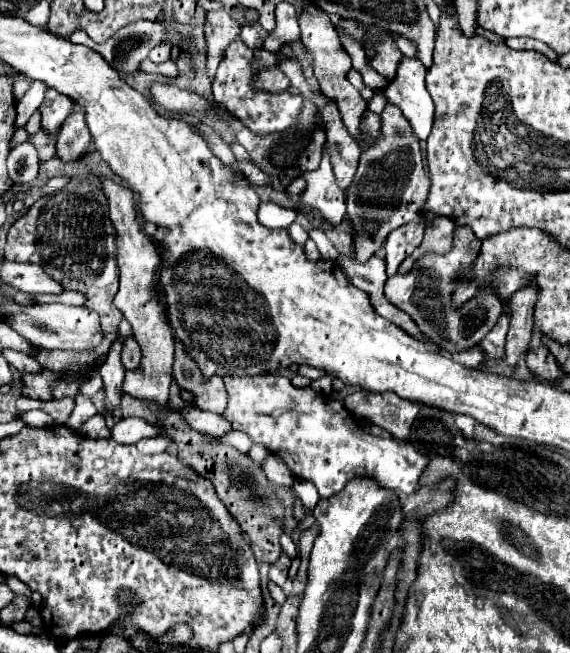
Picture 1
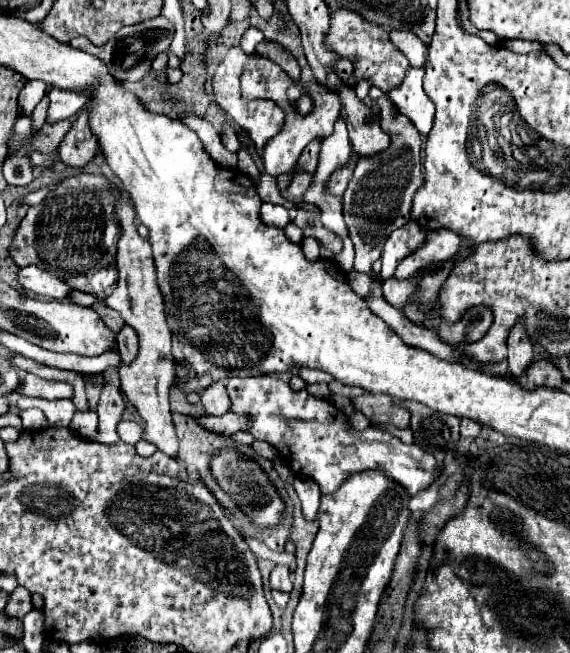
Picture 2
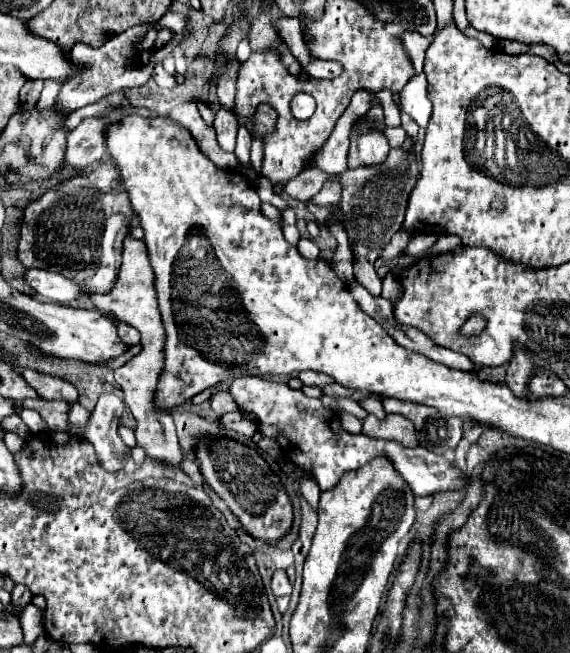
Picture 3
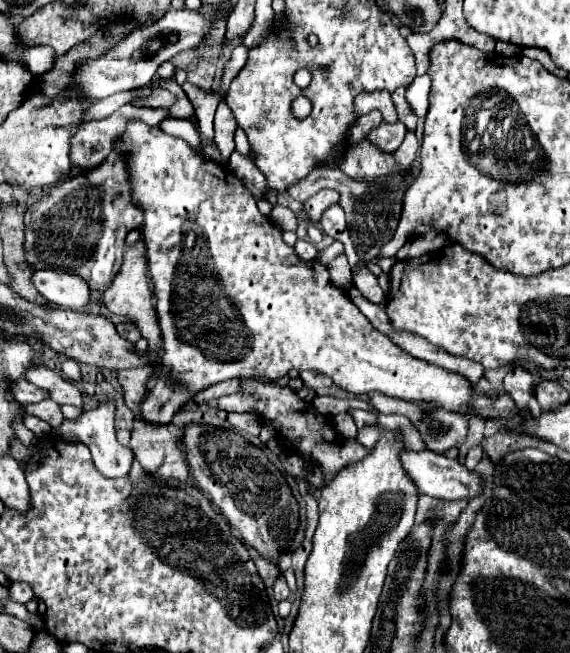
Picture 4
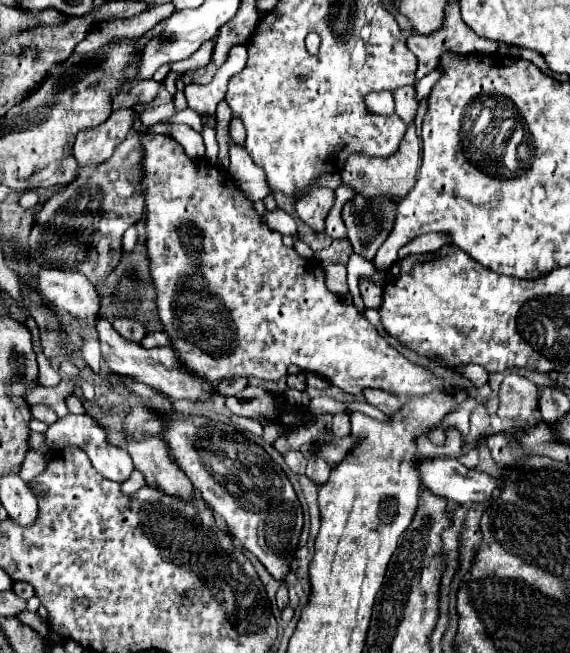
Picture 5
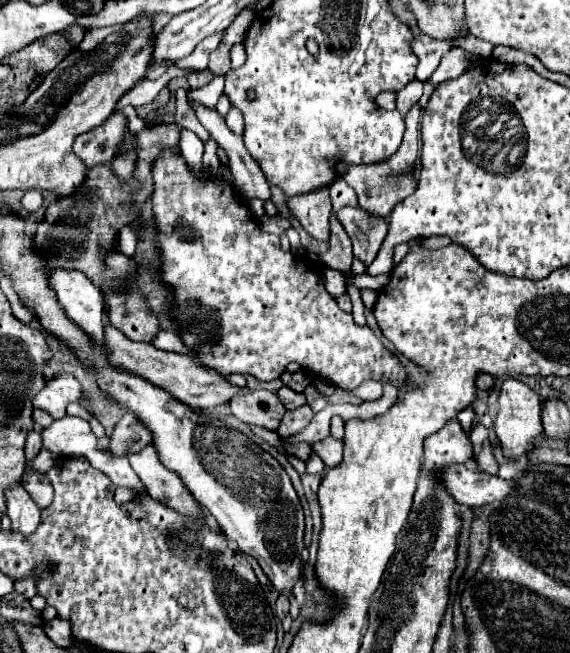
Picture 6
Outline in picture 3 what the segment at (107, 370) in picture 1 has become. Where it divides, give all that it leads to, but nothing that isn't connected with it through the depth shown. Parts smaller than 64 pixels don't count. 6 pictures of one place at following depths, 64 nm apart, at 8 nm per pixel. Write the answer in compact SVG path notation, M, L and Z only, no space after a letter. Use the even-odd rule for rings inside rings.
M102 394L80 434L94 446L96 458L106 472L120 472L126 466L128 450L116 432L122 410L124 402L116 394Z

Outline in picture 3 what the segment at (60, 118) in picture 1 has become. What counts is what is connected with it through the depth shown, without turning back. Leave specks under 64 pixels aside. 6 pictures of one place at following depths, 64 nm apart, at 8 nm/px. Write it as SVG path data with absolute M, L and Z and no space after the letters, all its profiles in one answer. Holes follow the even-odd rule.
M168 10L168 14L164 14L164 18L160 18L160 22L156 24L140 24L140 26L132 26L122 34L116 34L114 38L110 38L108 42L104 42L100 48L90 48L84 44L76 44L72 48L72 60L76 62L76 66L82 66L84 70L78 70L78 74L74 74L60 90L56 106L60 108L60 112L68 114L74 112L82 106L94 104L100 98L112 94L112 92L120 92L120 90L128 90L128 88L136 88L136 86L144 86L150 78L152 72L156 68L158 62L162 62L168 54L172 54L172 50L176 46L180 46L188 36L190 36L190 18L186 14ZM150 30L170 30L172 32L172 40L158 52L136 52L136 40L144 38Z

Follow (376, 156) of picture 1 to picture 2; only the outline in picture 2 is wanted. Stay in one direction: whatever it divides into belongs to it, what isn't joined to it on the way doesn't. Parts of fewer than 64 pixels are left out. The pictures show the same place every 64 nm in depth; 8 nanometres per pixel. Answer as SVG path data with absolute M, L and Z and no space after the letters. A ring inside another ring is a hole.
M382 96L378 104L382 126L384 132L390 134L392 146L376 158L360 158L342 196L344 218L348 220L348 232L356 250L354 270L364 274L368 274L368 270L372 270L372 264L380 258L378 254L382 252L382 246L388 238L388 228L392 234L408 222L412 194L422 186L424 178L420 160L420 132L416 130L416 126L412 126L412 122L408 122L408 118L392 110L392 102L388 102L388 98Z

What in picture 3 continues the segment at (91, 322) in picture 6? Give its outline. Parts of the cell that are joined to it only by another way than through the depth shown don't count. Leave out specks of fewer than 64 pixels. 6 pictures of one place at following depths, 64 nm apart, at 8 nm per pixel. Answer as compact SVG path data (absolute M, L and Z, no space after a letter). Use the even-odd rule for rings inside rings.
M30 268L30 270L26 270L26 282L38 294L50 298L52 302L64 304L64 306L78 300L84 292L78 282L74 282L58 272L50 272L50 270Z

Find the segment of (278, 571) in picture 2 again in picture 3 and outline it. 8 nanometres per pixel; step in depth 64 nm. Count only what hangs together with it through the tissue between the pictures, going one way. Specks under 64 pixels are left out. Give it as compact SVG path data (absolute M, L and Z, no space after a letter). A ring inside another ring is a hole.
M276 570L272 576L272 592L274 596L288 596L292 592L292 584L284 570Z

